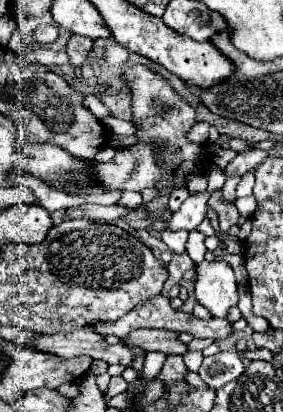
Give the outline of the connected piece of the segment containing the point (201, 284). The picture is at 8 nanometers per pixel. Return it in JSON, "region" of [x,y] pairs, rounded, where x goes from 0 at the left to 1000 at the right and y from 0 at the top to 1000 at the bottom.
{"region":[[[714,633],[693,653],[693,726],[756,769],[799,769],[820,740],[841,740],[841,697],[827,658],[799,633]]]}

